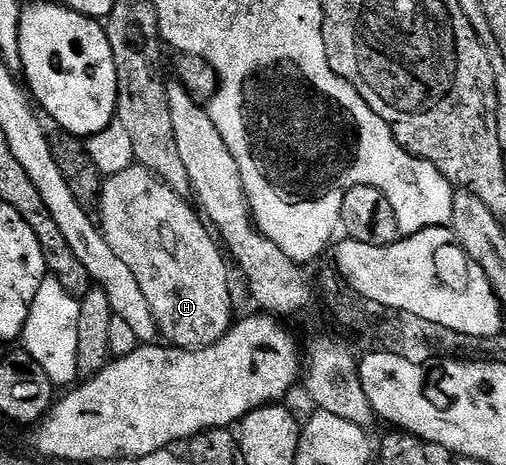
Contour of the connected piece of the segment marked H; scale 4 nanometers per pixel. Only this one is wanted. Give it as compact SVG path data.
M133 166L103 181L98 224L114 254L118 254L118 258L130 266L134 278L138 278L138 286L142 294L146 294L150 310L154 310L160 336L169 345L178 348L205 348L218 342L218 338L226 335L234 323L232 288L228 285L228 268L224 265L226 256L217 237L210 231L201 213L195 207L192 209L188 202L150 170Z

